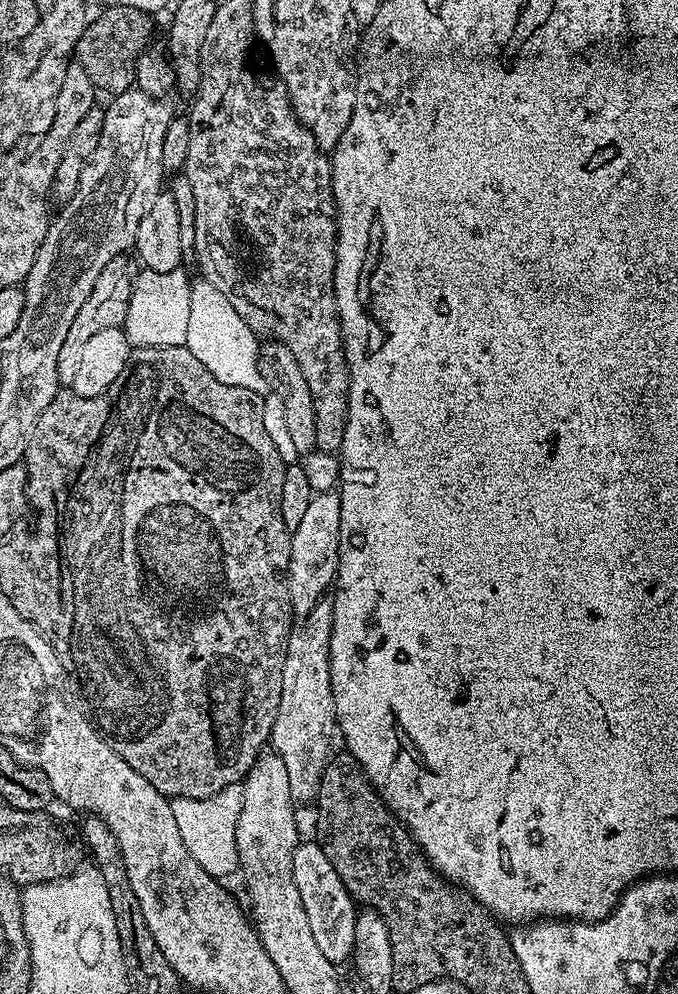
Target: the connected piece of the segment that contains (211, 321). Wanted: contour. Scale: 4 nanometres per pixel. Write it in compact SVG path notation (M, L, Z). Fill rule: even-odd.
M203 278L191 281L190 319L186 326L186 342L184 347L218 378L218 382L226 382L226 386L242 386L242 390L250 390L257 394L268 392L268 383L260 369L260 347L257 333L230 306L226 294L214 290L210 282Z

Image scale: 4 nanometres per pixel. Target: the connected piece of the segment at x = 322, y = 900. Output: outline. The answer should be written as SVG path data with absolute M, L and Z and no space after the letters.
M311 843L297 844L292 855L294 886L298 886L302 910L306 910L306 919L310 921L310 931L314 934L314 943L318 945L318 950L322 950L322 954L331 964L340 966L343 965L343 960L345 963L352 955L358 908L342 878L338 878L334 866L330 866L330 858L322 854L319 843Z

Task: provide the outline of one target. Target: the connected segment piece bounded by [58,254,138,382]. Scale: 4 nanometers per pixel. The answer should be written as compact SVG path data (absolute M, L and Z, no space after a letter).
M128 254L110 258L110 262L106 262L106 266L102 266L102 274L98 274L98 282L94 282L94 290L90 290L90 298L86 298L86 302L82 302L82 310L78 310L74 322L70 322L70 331L66 333L66 342L62 342L60 365L58 366L61 381L71 381L76 369L78 354L82 354L82 346L86 346L89 338L94 338L94 334L107 328L123 325L132 293L132 283L136 281L137 271L137 261Z

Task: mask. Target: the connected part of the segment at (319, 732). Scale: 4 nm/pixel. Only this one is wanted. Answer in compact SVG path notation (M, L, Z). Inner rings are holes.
M331 599L319 600L314 610L303 617L301 624L304 625L293 627L282 666L282 702L272 727L270 748L282 758L290 794L300 806L315 801L320 775L330 759L328 743L338 724L330 682L330 630L333 622Z

